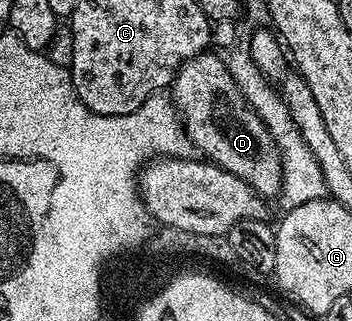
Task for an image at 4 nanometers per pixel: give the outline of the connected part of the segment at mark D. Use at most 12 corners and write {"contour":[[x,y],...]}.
{"contour":[[185,61],[169,88],[192,148],[258,195],[279,147],[226,62]]}

